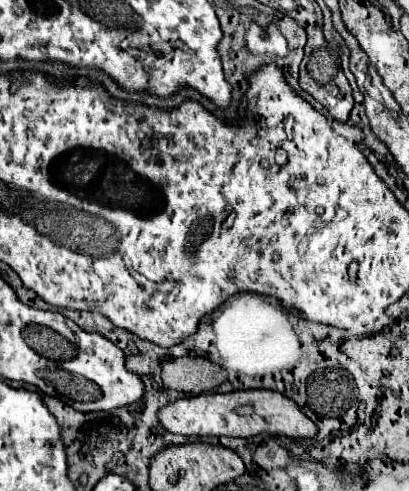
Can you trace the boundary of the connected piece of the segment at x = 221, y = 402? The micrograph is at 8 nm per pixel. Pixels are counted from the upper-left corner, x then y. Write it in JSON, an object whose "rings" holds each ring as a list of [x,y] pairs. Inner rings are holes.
{"rings":[[[248,389],[232,393],[206,393],[178,399],[160,409],[160,423],[166,431],[184,437],[254,437],[254,435],[288,435],[292,439],[314,439],[318,427],[300,407],[278,391]]]}

